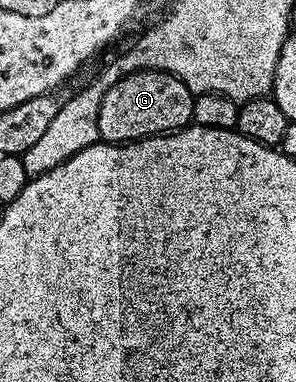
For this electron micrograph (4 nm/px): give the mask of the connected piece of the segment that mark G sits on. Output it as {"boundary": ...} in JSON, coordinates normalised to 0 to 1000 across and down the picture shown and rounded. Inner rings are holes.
{"boundary":[[[459,183],[453,194],[429,194],[395,220],[382,220],[341,262],[334,285],[334,356],[345,369],[412,377],[463,372],[473,361],[520,361],[527,351],[571,351],[584,340],[611,340],[649,327],[655,304],[655,267],[662,249],[611,220],[578,194],[554,183]]]}

